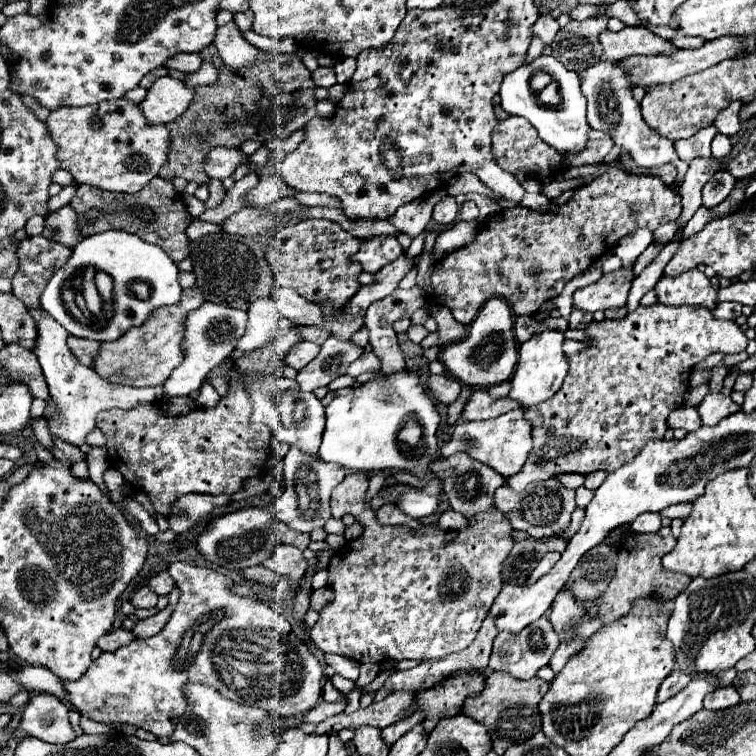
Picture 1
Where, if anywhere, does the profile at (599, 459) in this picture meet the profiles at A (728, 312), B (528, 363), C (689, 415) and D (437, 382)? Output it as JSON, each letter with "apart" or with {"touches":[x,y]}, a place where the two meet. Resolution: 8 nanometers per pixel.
{"A":{"touches":[721,318]},"B":{"touches":[564,378]},"C":{"touches":[670,414]},"D":"apart"}

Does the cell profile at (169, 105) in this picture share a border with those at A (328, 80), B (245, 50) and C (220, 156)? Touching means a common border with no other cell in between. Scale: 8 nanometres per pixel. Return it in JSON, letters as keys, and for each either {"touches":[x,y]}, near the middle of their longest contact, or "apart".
{"A":"apart","B":"apart","C":"apart"}

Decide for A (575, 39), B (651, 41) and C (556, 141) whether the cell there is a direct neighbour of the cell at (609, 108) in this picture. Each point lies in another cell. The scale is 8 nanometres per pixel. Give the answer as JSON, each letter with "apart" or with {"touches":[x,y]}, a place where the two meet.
{"A":{"touches":[588,66]},"B":{"touches":[610,59]},"C":{"touches":[586,102]}}

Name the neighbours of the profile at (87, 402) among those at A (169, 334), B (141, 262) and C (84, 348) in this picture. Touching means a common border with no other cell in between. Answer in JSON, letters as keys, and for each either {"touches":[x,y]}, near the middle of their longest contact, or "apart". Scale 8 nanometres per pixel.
{"A":{"touches":[121,385]},"B":{"touches":[55,319]},"C":{"touches":[74,354]}}

